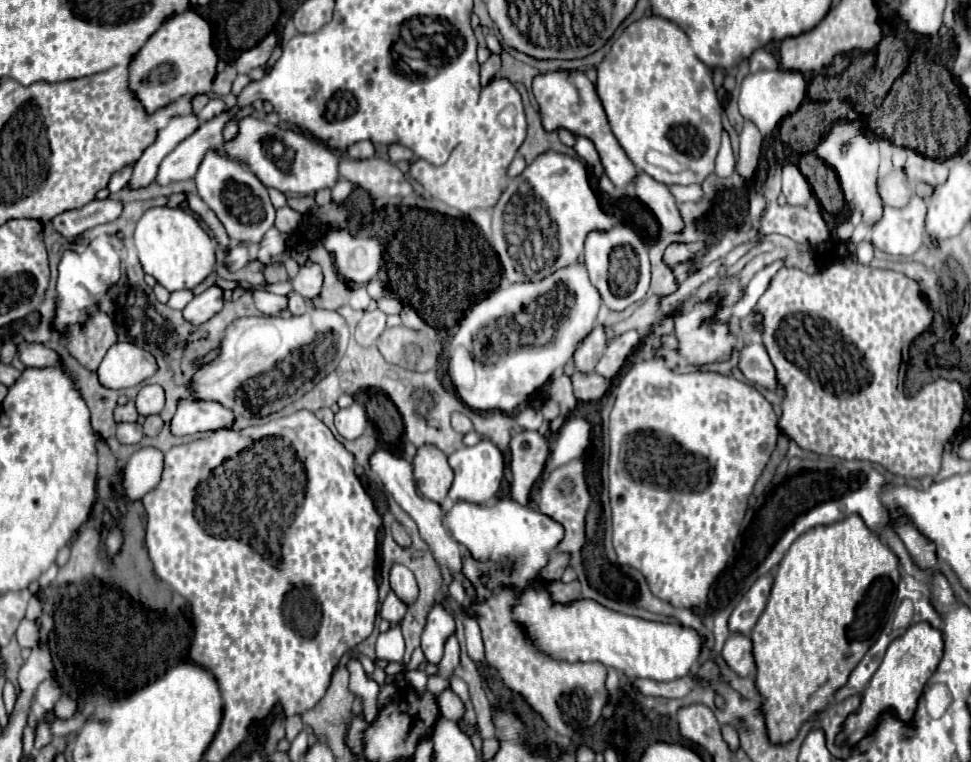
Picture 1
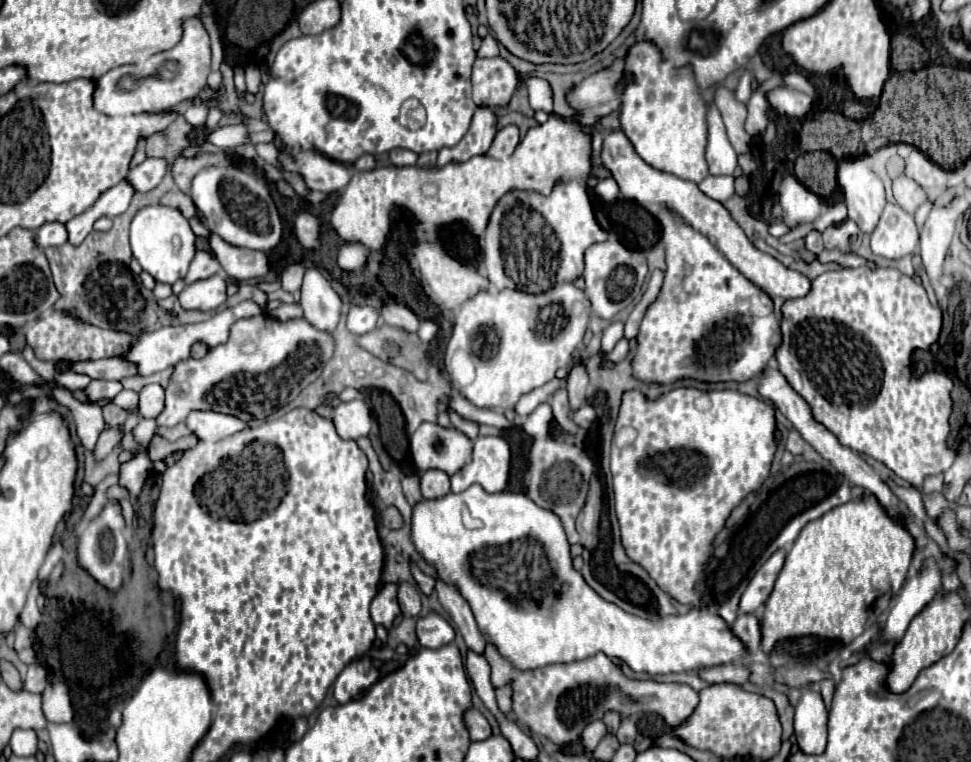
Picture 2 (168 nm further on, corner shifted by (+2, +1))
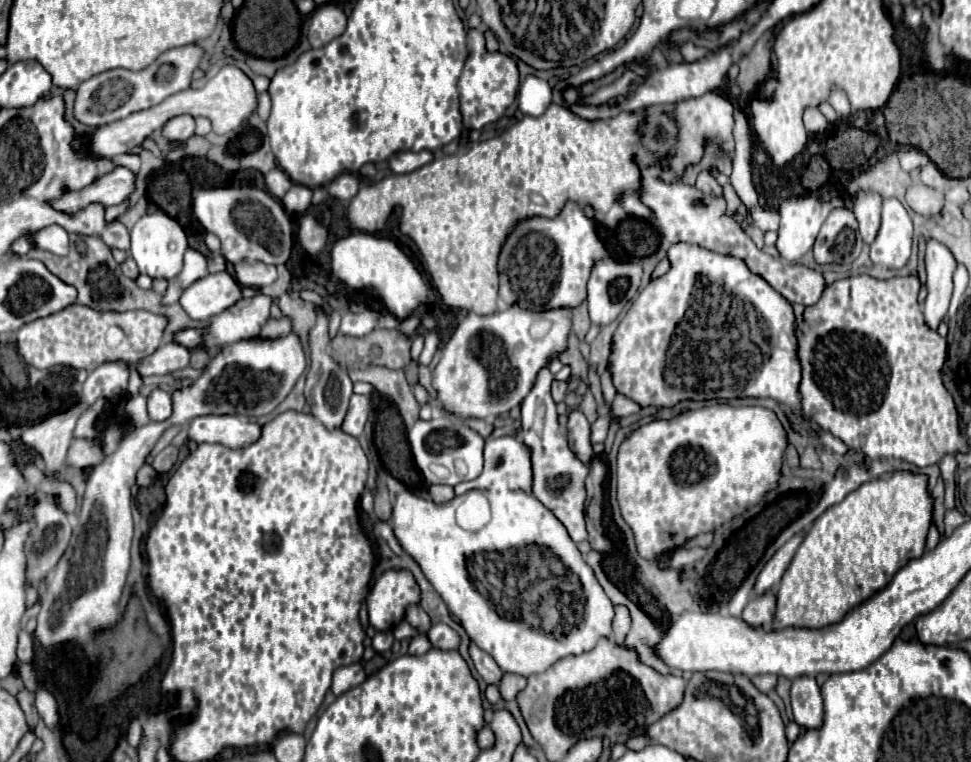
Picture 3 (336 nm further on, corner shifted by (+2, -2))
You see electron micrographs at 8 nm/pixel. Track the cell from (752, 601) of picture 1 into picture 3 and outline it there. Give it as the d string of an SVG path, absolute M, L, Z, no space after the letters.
M795 534L789 542L785 542L785 544L775 552L775 556L765 564L765 568L761 570L761 574L759 574L759 578L757 578L755 594L763 594L763 592L767 592L769 588L773 588L773 586L779 584L779 580L781 580L783 572L787 570L787 566L789 566L789 562L791 562L797 546L801 544L801 540L803 540L803 534Z

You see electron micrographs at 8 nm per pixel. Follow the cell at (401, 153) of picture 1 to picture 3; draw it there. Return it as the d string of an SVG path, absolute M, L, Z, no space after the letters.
M423 150L423 152L397 152L395 156L389 158L389 168L395 174L407 174L407 172L421 168L423 164L429 164L431 160L433 160L433 154L427 150Z

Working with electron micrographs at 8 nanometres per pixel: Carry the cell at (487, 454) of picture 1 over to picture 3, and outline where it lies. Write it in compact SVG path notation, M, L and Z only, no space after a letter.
M513 436L489 438L485 442L485 468L479 478L471 482L461 482L455 486L455 494L465 494L469 490L523 490L531 492L531 452L529 448Z

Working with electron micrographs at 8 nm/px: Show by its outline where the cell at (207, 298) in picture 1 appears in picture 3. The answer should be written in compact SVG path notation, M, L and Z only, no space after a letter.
M229 272L207 274L193 282L181 296L183 310L193 320L211 320L241 300L241 286Z

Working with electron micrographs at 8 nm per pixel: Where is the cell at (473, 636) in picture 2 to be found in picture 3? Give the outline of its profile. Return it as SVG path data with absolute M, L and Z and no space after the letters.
M473 642L469 646L469 654L471 654L471 660L477 668L477 672L481 674L481 678L487 682L487 684L499 684L501 678L503 678L503 670L495 664L495 660L491 656L487 656L481 648L477 648Z

